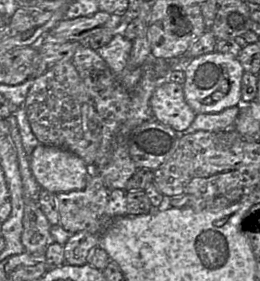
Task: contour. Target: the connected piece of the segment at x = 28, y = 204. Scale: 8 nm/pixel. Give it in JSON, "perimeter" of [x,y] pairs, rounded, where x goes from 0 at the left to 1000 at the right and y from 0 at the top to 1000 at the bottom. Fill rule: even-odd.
{"perimeter":[[[92,701],[92,726],[81,861],[96,897],[115,904],[169,900],[177,879],[208,861],[192,833],[200,801],[158,747],[142,708]]]}

